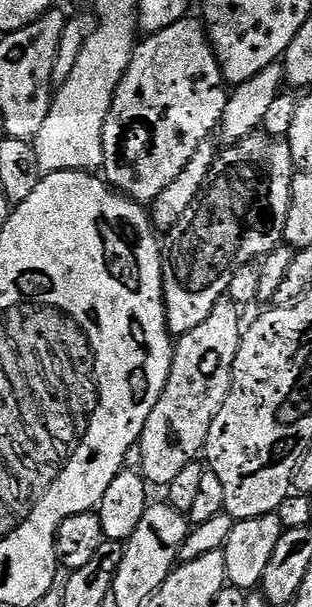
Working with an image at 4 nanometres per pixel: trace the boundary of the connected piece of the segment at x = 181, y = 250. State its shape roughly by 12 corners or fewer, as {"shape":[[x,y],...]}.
{"shape":[[288,142],[218,154],[172,229],[165,316],[191,333],[282,246]]}

